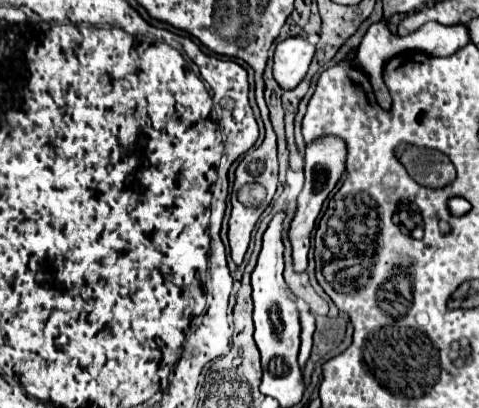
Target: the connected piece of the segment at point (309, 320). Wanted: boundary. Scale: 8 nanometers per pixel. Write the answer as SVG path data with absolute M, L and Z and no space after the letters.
M301 311L299 313L299 321L301 321L301 351L299 351L299 367L303 369L309 353L311 353L311 337L315 331L315 315L311 311Z

